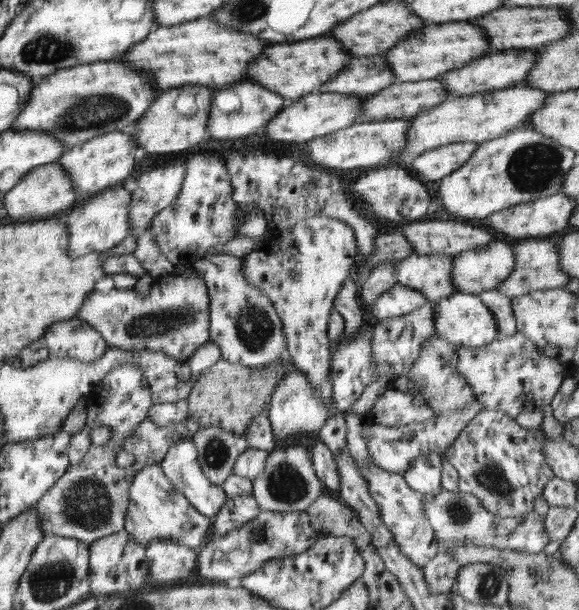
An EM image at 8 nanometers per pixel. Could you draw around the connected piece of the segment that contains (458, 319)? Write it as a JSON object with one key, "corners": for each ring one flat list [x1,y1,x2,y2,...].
{"corners":[[455,291,454,294,436,302,434,312,436,336,458,348,482,347,492,343,499,335,497,320,493,312,481,301,479,295]]}

